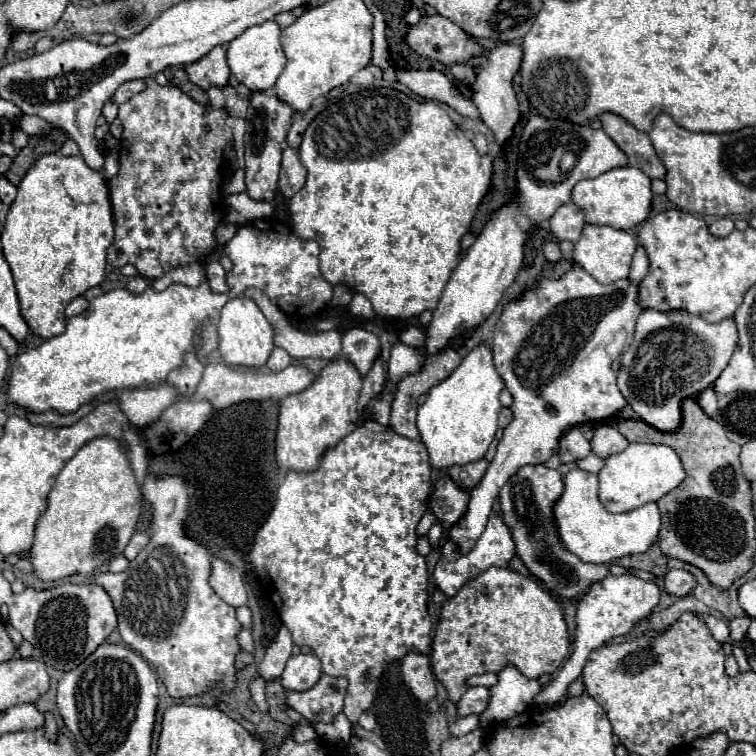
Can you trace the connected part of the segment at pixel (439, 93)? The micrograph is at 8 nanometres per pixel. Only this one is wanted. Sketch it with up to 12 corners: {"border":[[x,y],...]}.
{"border":[[398,69],[400,83],[424,99],[450,105],[464,117],[480,119],[444,73]]}

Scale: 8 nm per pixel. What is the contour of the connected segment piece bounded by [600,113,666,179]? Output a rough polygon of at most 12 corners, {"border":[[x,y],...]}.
{"border":[[614,113],[600,117],[606,135],[630,167],[650,179],[666,177],[646,133]]}

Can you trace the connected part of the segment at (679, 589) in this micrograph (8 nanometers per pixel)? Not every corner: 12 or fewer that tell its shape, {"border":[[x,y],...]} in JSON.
{"border":[[684,569],[664,577],[668,595],[684,597],[696,587],[696,579]]}

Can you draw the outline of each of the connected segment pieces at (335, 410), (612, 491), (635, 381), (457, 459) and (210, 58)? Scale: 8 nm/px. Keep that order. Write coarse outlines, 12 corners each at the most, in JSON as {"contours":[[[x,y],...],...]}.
{"contours":[[[344,357],[280,405],[276,461],[312,471],[358,427]],[[630,443],[610,455],[600,501],[626,513],[684,479],[668,445]],[[646,309],[622,353],[620,393],[672,433],[714,385],[738,329]],[[486,345],[430,389],[416,425],[432,469],[486,455],[504,383]],[[214,47],[184,69],[202,89],[228,83],[226,49]]]}

